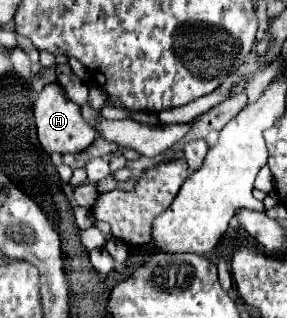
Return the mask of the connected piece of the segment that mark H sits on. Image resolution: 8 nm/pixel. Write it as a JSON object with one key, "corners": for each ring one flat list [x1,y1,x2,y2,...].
{"corners":[[48,84,40,92,38,100,34,102,34,122,38,130,40,146,46,154,78,154,86,150,96,140,96,130,82,118,80,106,66,98,66,92,60,84]]}

